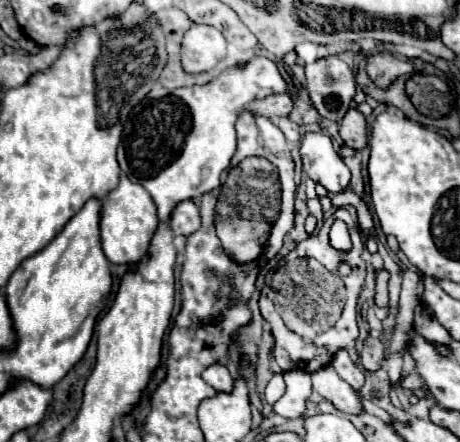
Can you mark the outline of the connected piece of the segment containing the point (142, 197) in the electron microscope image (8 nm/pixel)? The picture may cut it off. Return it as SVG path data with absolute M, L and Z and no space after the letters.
M125 174L119 180L119 186L103 198L103 212L101 212L101 242L103 252L111 264L137 264L137 260L145 260L149 256L149 240L153 232L157 232L157 206L149 192L143 186L133 184Z

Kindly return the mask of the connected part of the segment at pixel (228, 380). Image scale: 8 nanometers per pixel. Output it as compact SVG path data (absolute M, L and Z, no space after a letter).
M211 364L209 368L205 368L203 380L221 392L229 392L233 388L233 378L231 378L229 370L221 364Z

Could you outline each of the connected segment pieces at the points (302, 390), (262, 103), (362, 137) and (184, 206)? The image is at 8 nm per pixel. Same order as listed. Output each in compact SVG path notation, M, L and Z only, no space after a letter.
M291 370L283 374L287 390L273 404L273 410L283 418L303 418L307 412L307 400L311 396L311 374L303 370Z
M273 94L267 96L263 100L255 100L247 106L247 110L251 110L253 114L261 114L267 118L275 118L275 116L289 116L293 110L293 100L289 94Z
M351 108L345 118L341 120L341 130L339 130L345 146L353 148L353 150L363 150L367 146L367 124L365 124L365 116Z
M183 200L181 204L177 204L177 208L173 210L173 216L169 218L169 228L171 228L175 234L189 236L189 234L193 234L199 226L201 226L199 208L195 206L195 202L193 202L193 200Z

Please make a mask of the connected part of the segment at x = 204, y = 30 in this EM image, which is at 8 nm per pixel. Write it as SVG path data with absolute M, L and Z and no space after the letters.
M191 26L181 46L181 62L187 74L201 74L217 68L227 56L227 42L213 26Z

